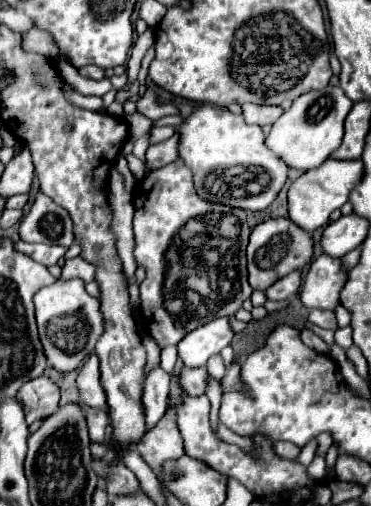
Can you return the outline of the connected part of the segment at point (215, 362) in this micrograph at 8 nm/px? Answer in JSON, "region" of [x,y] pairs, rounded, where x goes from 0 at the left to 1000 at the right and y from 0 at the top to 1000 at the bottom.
{"region":[[[598,704],[566,708],[566,715],[555,719],[555,731],[561,731],[566,743],[577,743],[582,751],[593,751],[593,747],[604,743],[604,731],[609,731],[609,723],[604,723],[604,715],[598,715]]]}

